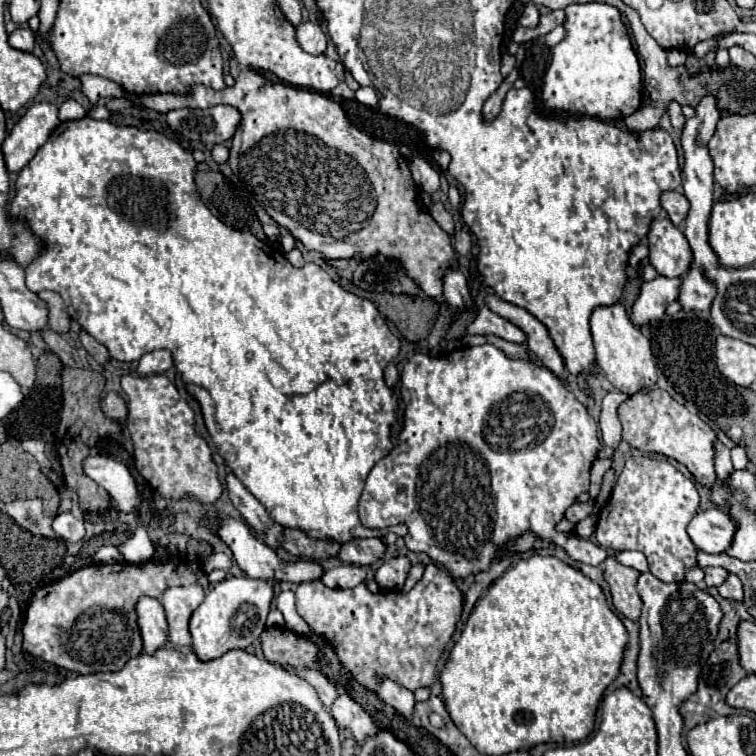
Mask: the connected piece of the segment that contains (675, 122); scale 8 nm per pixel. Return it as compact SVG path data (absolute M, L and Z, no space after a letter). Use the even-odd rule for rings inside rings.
M676 102L670 104L668 114L670 114L670 120L672 120L672 126L674 126L674 128L682 128L682 126L684 126L686 118L684 118L684 114L682 114L682 110L680 110L680 106L678 106Z

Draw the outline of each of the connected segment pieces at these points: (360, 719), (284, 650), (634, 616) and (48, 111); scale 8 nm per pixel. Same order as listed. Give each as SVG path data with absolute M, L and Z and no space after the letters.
M342 694L336 698L330 714L336 720L340 730L348 730L352 734L356 746L362 746L368 736L376 736L378 732L368 712L358 702L354 702L348 694Z
M266 628L260 636L260 642L262 642L264 658L270 662L282 666L288 664L294 668L302 668L302 666L318 668L316 666L318 648L308 638L300 638L284 628Z
M608 558L604 562L604 578L610 584L614 608L620 614L624 614L626 618L636 622L640 618L640 610L642 610L642 600L640 600L638 590L636 590L638 570L622 566L614 558Z
M46 102L32 104L2 142L2 154L10 172L20 172L60 124L58 108Z

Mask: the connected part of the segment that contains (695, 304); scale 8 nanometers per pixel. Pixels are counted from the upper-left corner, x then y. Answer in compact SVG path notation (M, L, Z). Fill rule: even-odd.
M692 268L682 280L678 302L684 310L710 310L714 296L716 284L700 268Z

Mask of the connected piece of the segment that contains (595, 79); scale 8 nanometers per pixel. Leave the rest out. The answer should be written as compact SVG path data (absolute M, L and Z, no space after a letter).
M598 2L574 4L566 8L564 28L566 38L552 48L552 62L544 74L544 106L600 120L622 120L634 114L642 102L642 70L620 12Z

